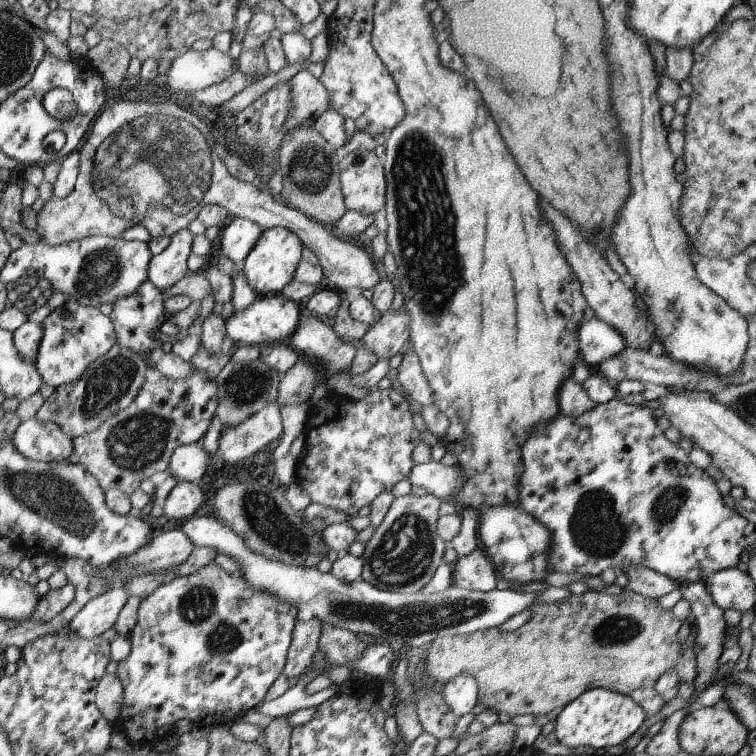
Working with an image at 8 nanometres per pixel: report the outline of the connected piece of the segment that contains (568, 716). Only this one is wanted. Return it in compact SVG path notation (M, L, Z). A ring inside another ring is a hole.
M597 688L582 692L569 702L555 718L555 738L567 748L590 746L603 748L619 745L627 740L647 719L644 711L629 696Z

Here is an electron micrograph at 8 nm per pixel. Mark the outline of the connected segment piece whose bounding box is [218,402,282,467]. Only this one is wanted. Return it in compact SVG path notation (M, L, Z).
M274 402L236 426L229 426L218 439L219 454L223 462L241 467L243 460L257 454L273 440L282 436L280 406Z

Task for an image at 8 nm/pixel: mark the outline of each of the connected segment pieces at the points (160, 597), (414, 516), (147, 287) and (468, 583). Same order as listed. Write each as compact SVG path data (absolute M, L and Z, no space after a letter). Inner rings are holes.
M213 562L198 568L194 574L188 576L173 577L153 590L146 598L143 598L137 608L137 622L135 627L128 633L130 643L129 655L117 664L117 670L114 673L120 681L123 693L122 704L118 716L114 721L114 729L125 735L131 748L143 746L146 744L157 743L155 738L163 738L163 728L170 730L177 720L189 720L195 726L211 728L215 725L231 725L236 715L240 712L257 707L263 700L268 688L273 681L282 674L286 662L286 653L290 646L293 628L297 622L296 609L286 601L281 601L277 596L251 587L239 575L231 576L222 567Z
M431 494L395 498L379 527L366 542L362 560L363 581L379 589L415 593L424 587L442 563L444 541L437 537L436 521L441 500Z
M145 281L133 296L117 299L116 303L112 304L108 318L114 327L116 344L146 357L153 350L150 334L159 331L159 326L167 318L167 313L164 311L161 292L153 284Z
M473 550L453 562L451 582L464 590L488 592L496 589L499 577L480 550Z

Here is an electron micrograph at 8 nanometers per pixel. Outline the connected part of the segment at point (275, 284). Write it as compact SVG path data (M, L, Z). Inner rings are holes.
M282 227L263 229L259 239L241 265L241 272L249 287L258 296L279 294L283 287L292 282L302 248L302 243L288 229Z

